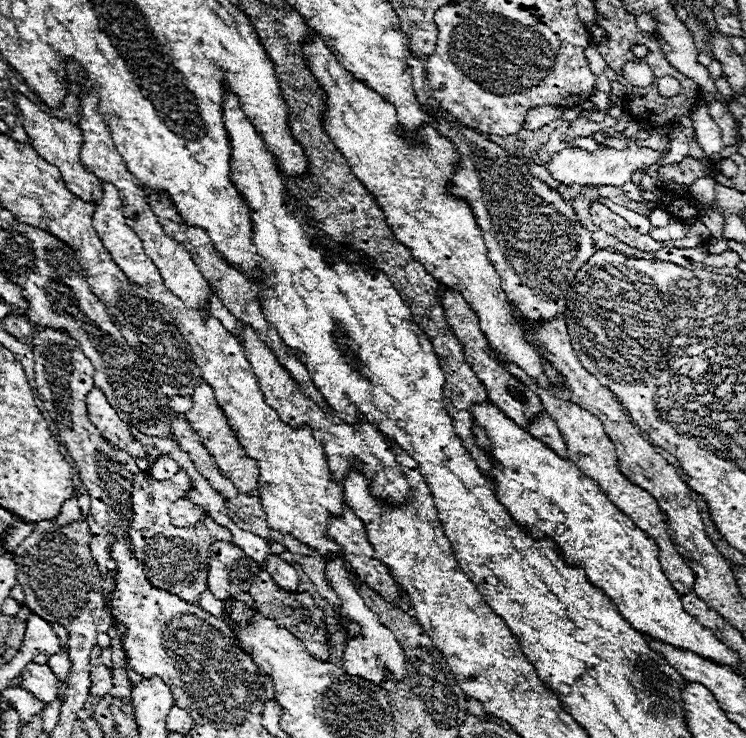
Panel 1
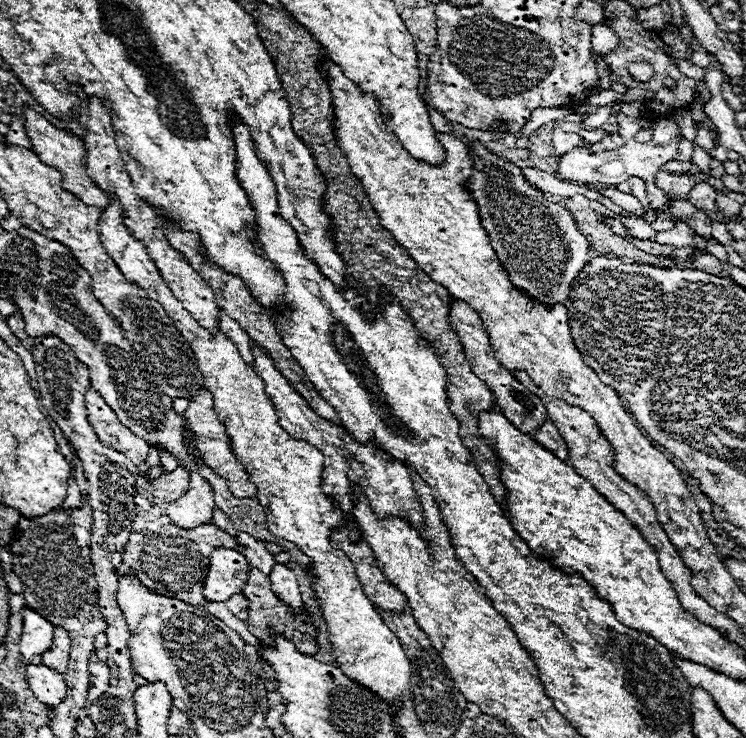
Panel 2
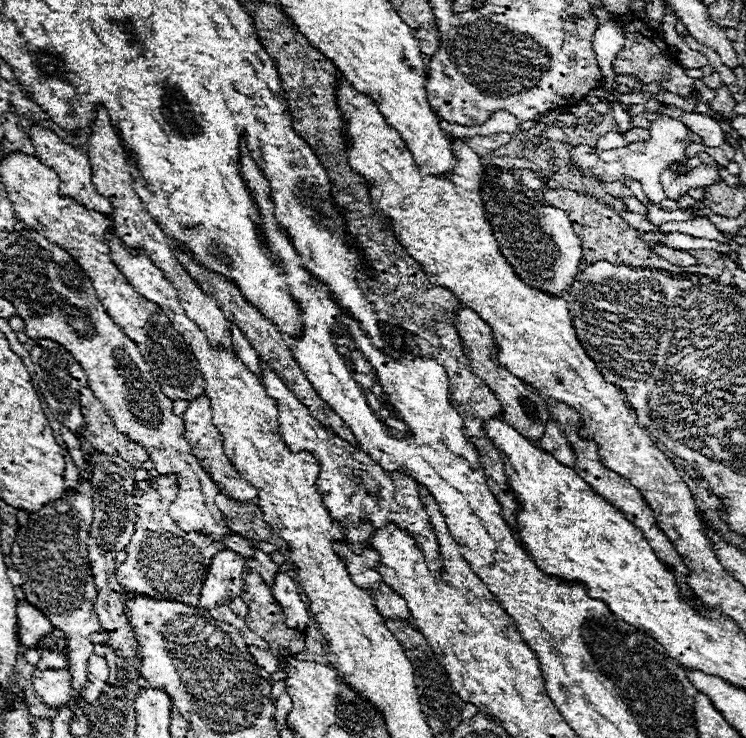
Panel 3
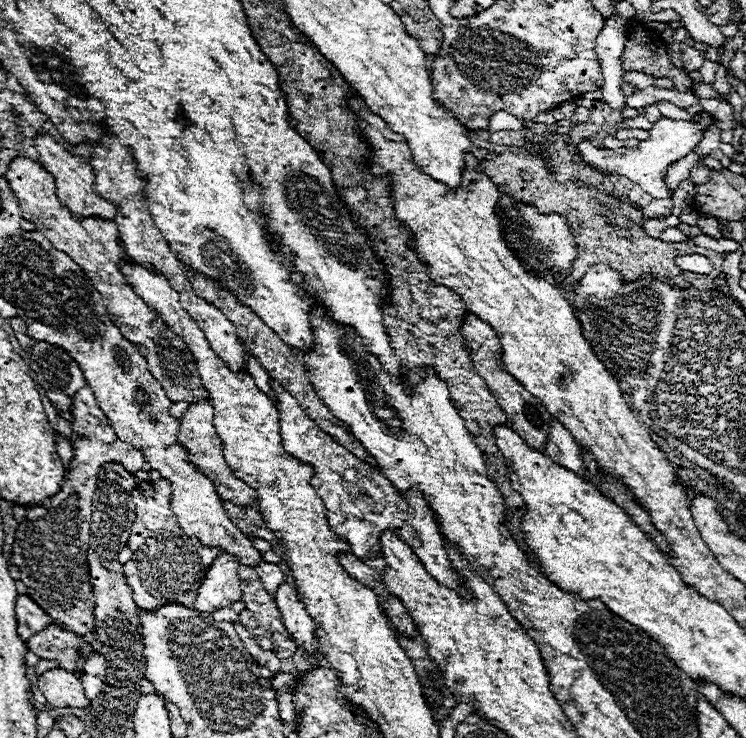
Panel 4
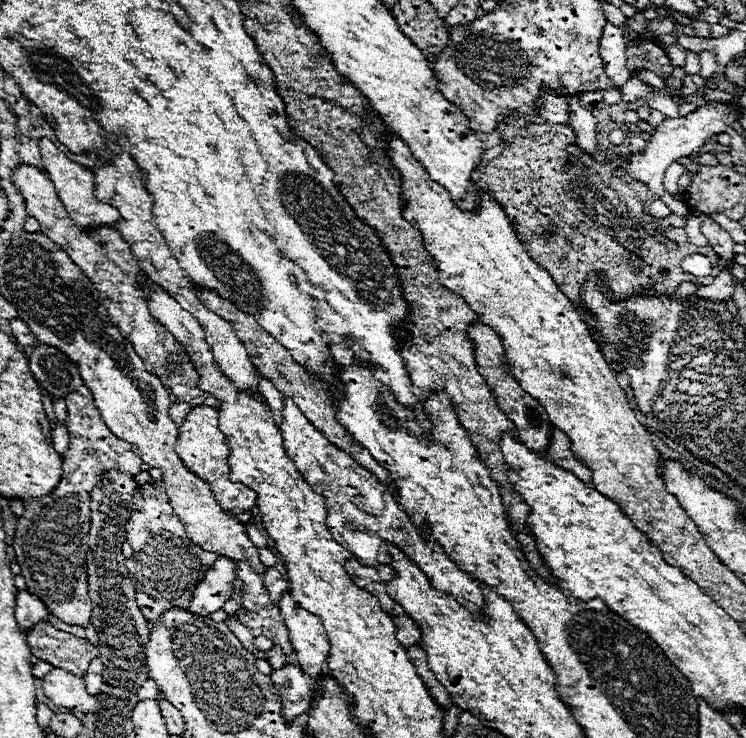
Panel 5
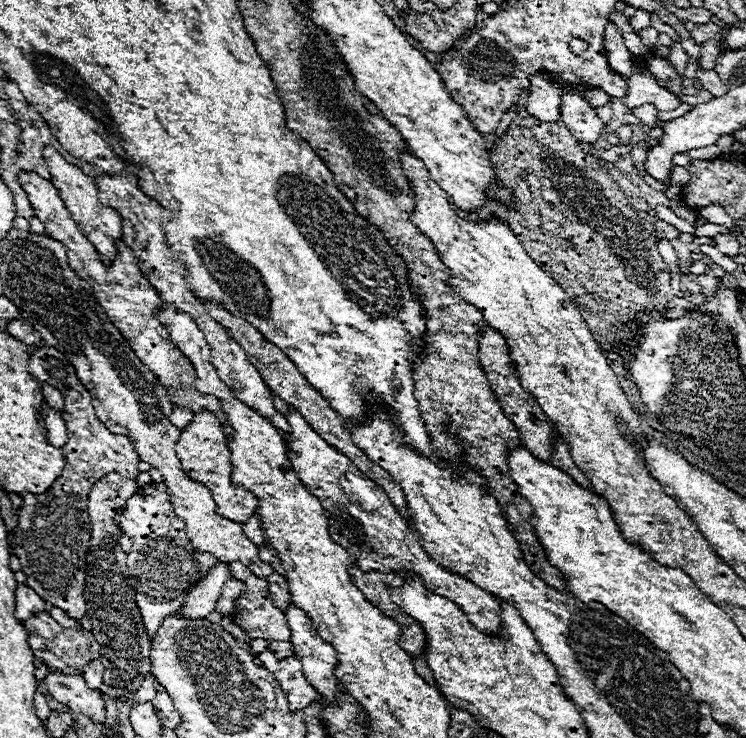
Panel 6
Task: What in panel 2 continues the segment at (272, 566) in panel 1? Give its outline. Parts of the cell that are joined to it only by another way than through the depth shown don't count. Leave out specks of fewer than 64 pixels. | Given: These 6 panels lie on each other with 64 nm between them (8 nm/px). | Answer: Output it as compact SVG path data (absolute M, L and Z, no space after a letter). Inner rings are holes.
M274 564L272 572L270 572L270 580L272 580L274 592L286 604L292 604L296 612L300 612L302 610L302 596L300 596L300 590L298 590L296 574L288 566L284 566L284 564Z

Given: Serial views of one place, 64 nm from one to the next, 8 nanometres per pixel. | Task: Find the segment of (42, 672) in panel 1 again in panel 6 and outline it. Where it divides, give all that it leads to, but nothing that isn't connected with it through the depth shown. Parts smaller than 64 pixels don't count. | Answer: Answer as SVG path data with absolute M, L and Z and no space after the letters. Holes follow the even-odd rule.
M52 672L44 678L44 690L72 712L86 714L96 722L104 722L104 700L100 690L90 690L84 678Z

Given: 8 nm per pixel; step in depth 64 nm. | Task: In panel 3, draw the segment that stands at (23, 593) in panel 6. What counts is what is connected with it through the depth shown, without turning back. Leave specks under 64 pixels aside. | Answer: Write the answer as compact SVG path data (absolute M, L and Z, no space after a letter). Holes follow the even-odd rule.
M26 600L18 602L16 616L18 616L18 640L22 644L22 650L30 650L30 648L40 650L38 646L40 638L46 638L54 628L50 620Z

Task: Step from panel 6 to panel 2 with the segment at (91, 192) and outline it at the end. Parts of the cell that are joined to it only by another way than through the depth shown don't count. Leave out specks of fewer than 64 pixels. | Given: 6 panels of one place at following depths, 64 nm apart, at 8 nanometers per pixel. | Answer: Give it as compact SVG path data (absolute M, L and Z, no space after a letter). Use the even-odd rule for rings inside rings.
M24 106L24 128L26 134L32 140L32 150L38 154L38 158L48 164L58 168L58 172L62 172L62 186L74 194L76 198L80 198L84 204L88 206L96 206L96 208L106 208L108 206L108 196L106 192L102 192L102 188L98 188L88 176L86 176L86 150L84 150L84 142L74 136L70 130L58 130L52 122L48 122L42 114L38 114L32 106Z

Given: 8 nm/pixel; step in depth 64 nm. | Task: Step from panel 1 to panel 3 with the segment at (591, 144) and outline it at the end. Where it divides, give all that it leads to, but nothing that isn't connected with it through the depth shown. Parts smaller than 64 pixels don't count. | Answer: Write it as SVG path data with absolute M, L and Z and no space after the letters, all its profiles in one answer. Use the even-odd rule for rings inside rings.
M608 132L598 139L595 148L604 151L624 147L628 144L629 142L627 142L620 133Z

